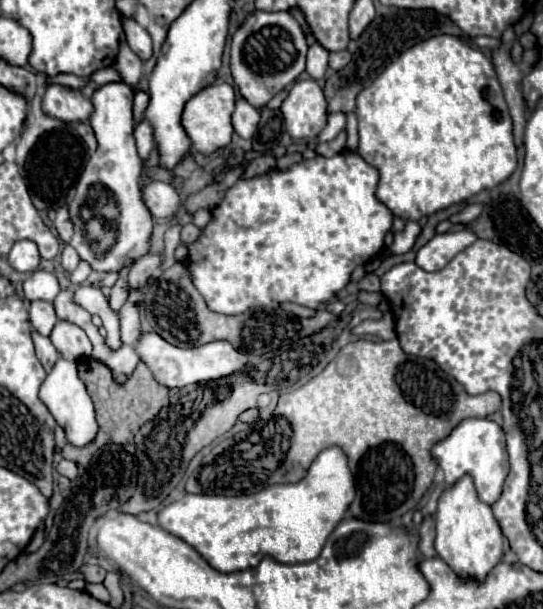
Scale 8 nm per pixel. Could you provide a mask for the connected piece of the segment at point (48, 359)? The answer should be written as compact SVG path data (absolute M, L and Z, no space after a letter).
M33 331L33 341L35 341L35 351L37 351L37 357L39 357L41 365L45 367L45 371L51 371L53 365L57 363L57 359L59 359L59 353L51 345L51 339Z

